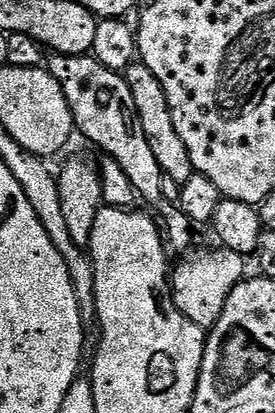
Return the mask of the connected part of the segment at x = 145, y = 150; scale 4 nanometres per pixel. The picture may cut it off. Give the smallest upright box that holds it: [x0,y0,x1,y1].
[46,53,192,251]

